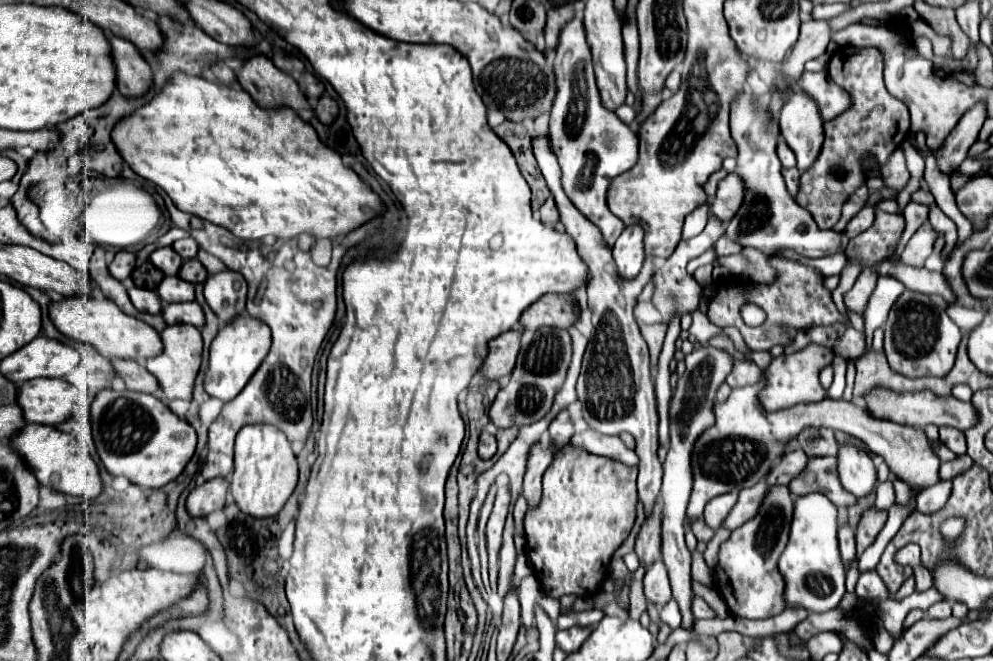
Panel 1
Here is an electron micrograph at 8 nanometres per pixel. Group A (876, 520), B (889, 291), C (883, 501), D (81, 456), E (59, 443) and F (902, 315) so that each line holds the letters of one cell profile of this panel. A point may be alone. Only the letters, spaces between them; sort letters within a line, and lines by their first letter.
A
B
C
D E
F

